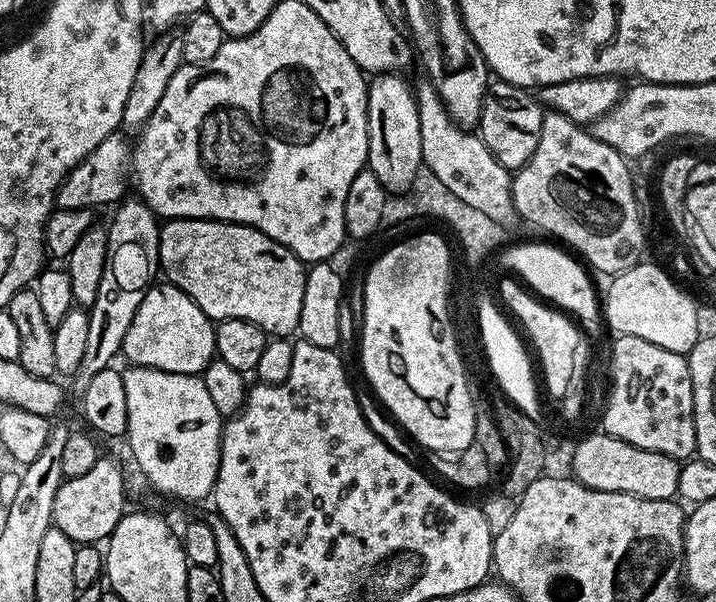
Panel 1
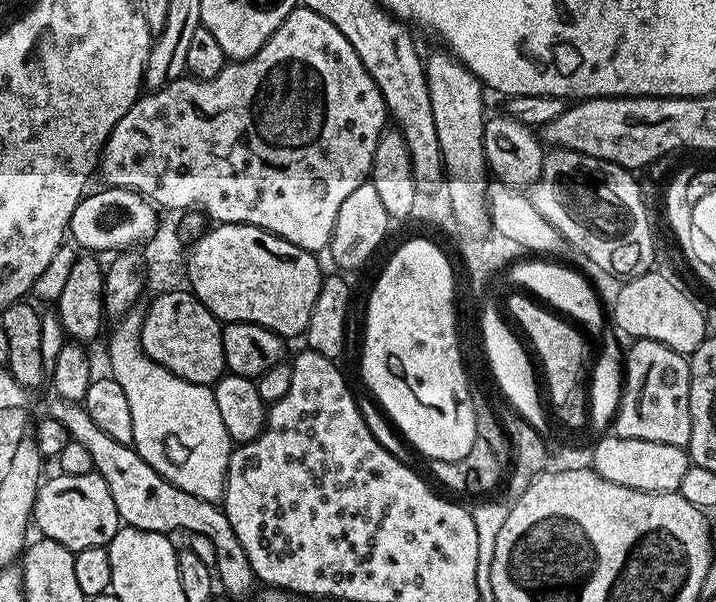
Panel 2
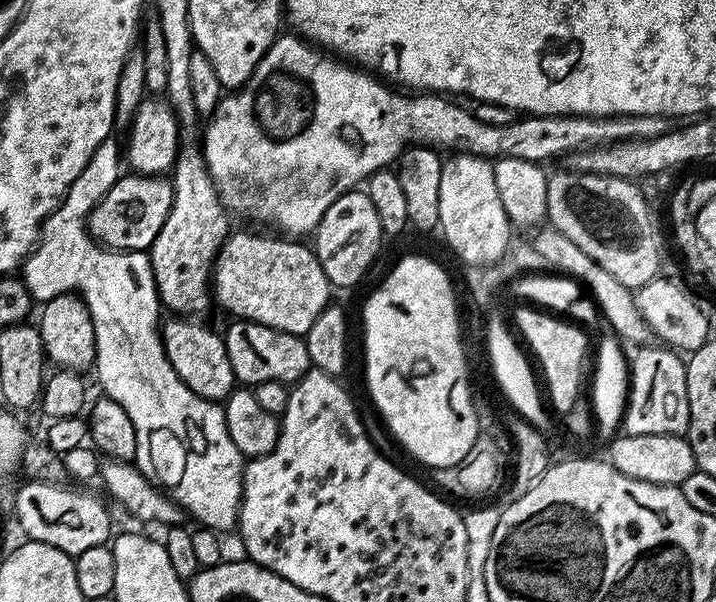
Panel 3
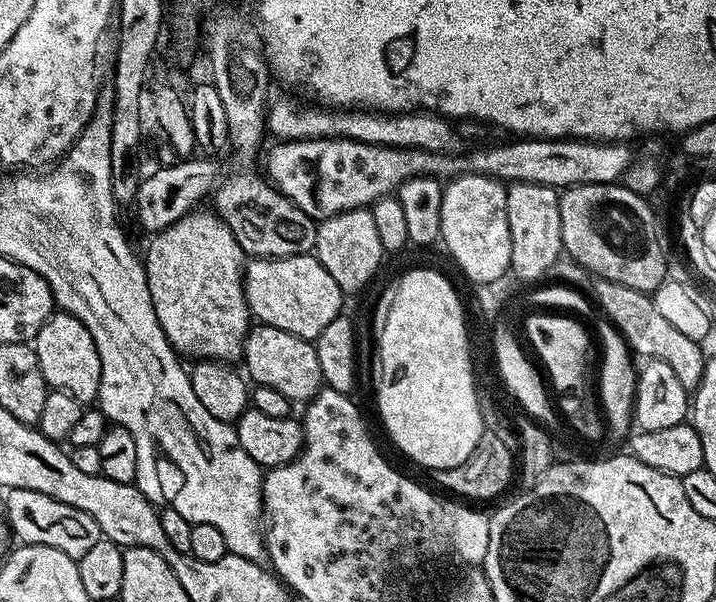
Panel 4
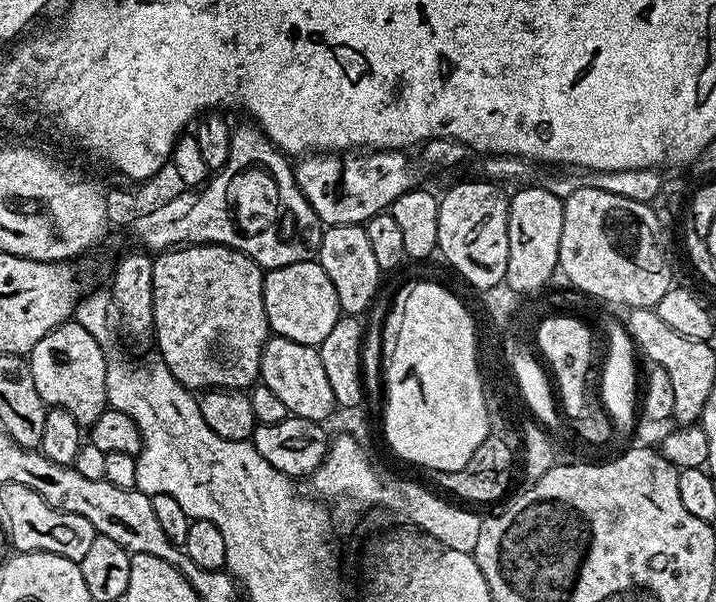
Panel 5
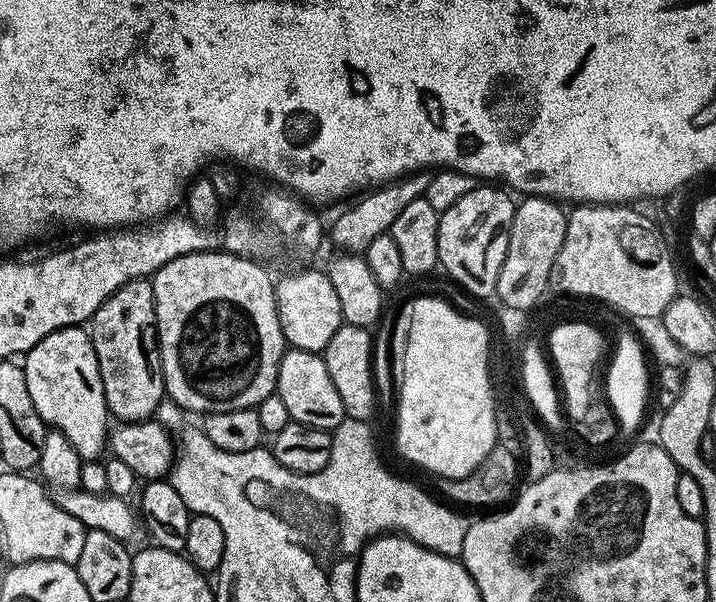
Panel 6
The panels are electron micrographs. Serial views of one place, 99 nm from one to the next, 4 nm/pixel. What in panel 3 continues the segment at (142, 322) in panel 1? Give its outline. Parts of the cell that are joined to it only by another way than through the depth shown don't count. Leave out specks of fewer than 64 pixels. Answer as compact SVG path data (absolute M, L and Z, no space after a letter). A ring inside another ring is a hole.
M168 318L163 321L162 335L164 338L164 349L182 382L194 390L204 400L223 402L228 399L229 394L237 387L238 381L234 374L234 366L230 366L230 358L226 354L223 335L204 324L199 324L196 318Z

